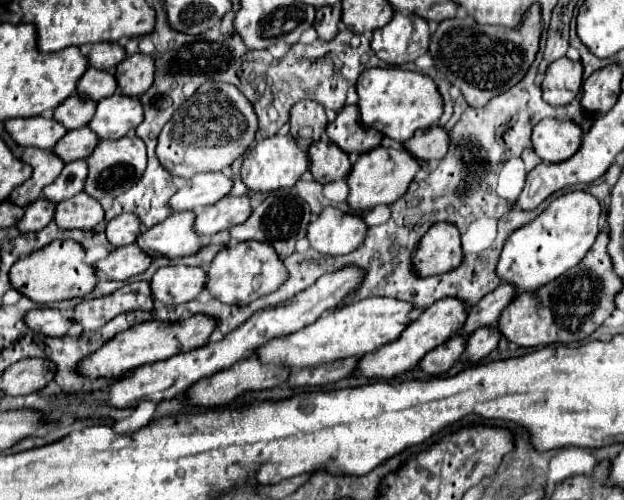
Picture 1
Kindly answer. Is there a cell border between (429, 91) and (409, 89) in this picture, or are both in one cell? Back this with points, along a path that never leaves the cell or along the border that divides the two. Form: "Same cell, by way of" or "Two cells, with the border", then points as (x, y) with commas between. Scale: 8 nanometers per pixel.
Same cell, by way of (419, 93)

